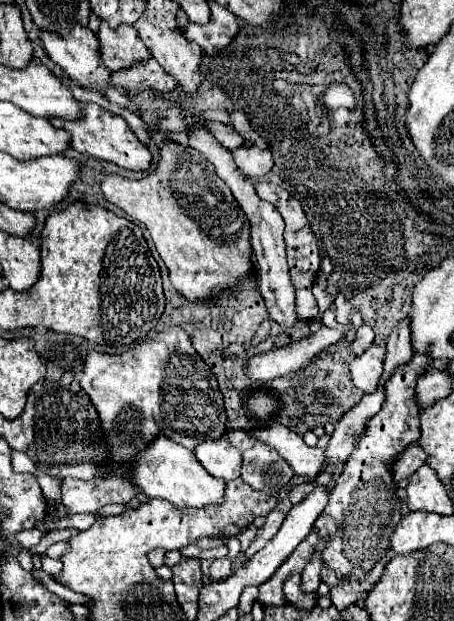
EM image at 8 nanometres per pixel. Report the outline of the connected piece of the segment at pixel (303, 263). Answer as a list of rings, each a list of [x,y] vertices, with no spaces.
[[[257,181],[255,183],[255,191],[261,199],[267,199],[269,203],[273,203],[279,213],[283,215],[285,219],[285,243],[287,243],[287,261],[289,261],[289,267],[291,267],[291,281],[297,289],[297,315],[299,319],[305,319],[305,321],[313,321],[319,313],[319,307],[317,307],[317,301],[311,293],[311,285],[317,277],[317,271],[321,269],[321,257],[319,257],[319,243],[317,243],[317,237],[315,233],[311,231],[311,225],[307,221],[307,215],[301,207],[301,203],[285,189],[281,189],[279,185],[275,183],[267,183],[267,181]]]

